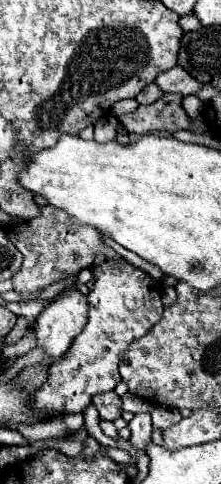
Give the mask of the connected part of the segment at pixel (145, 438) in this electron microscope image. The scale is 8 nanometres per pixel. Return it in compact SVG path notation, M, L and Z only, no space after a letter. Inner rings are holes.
M135 414L135 418L129 422L129 442L135 450L145 450L147 444L151 444L151 416L149 414Z

